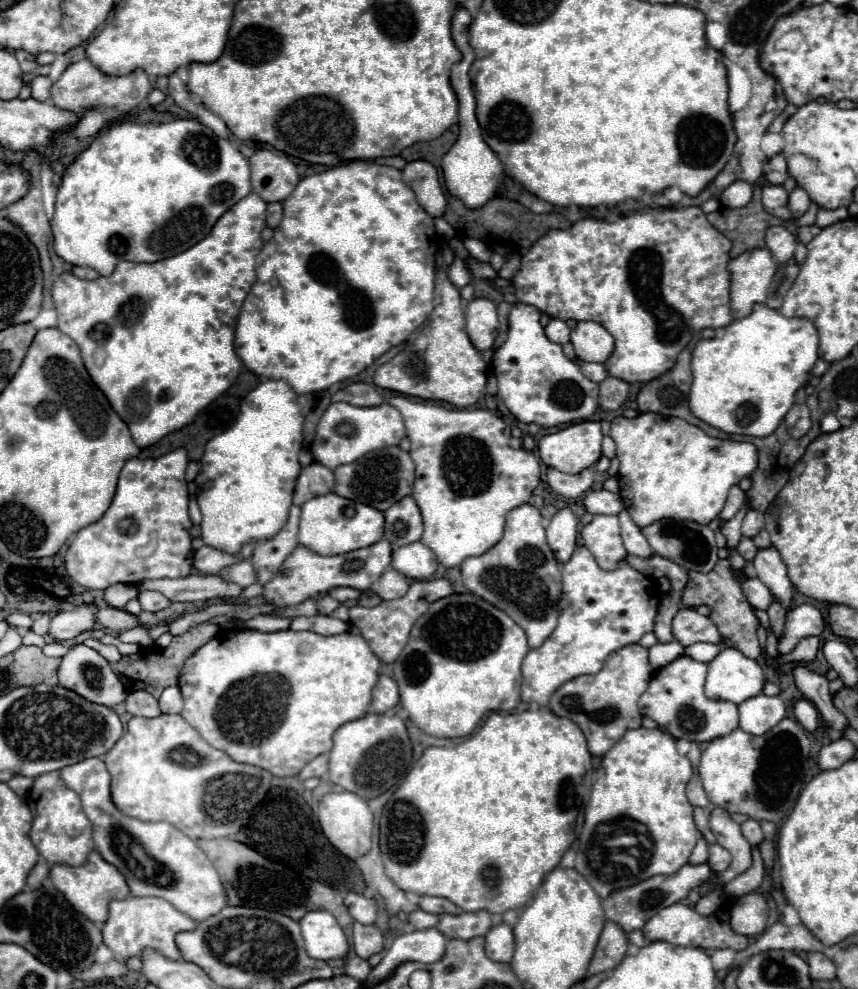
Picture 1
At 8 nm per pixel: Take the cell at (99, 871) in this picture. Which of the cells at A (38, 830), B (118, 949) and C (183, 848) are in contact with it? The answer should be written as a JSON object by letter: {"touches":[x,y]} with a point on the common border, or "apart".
{"A":{"touches":[70,864]},"B":{"touches":[107,907]},"C":{"touches":[114,867]}}

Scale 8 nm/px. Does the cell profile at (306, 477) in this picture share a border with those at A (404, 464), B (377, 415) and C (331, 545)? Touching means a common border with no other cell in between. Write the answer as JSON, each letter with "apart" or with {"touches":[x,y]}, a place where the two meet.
{"A":{"touches":[334,480]},"B":{"touches":[324,465]},"C":{"touches":[316,496]}}

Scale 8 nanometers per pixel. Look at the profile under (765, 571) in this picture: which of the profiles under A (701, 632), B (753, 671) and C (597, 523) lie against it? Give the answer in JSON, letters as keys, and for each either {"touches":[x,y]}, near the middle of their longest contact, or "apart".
{"A":"apart","B":"apart","C":"apart"}

